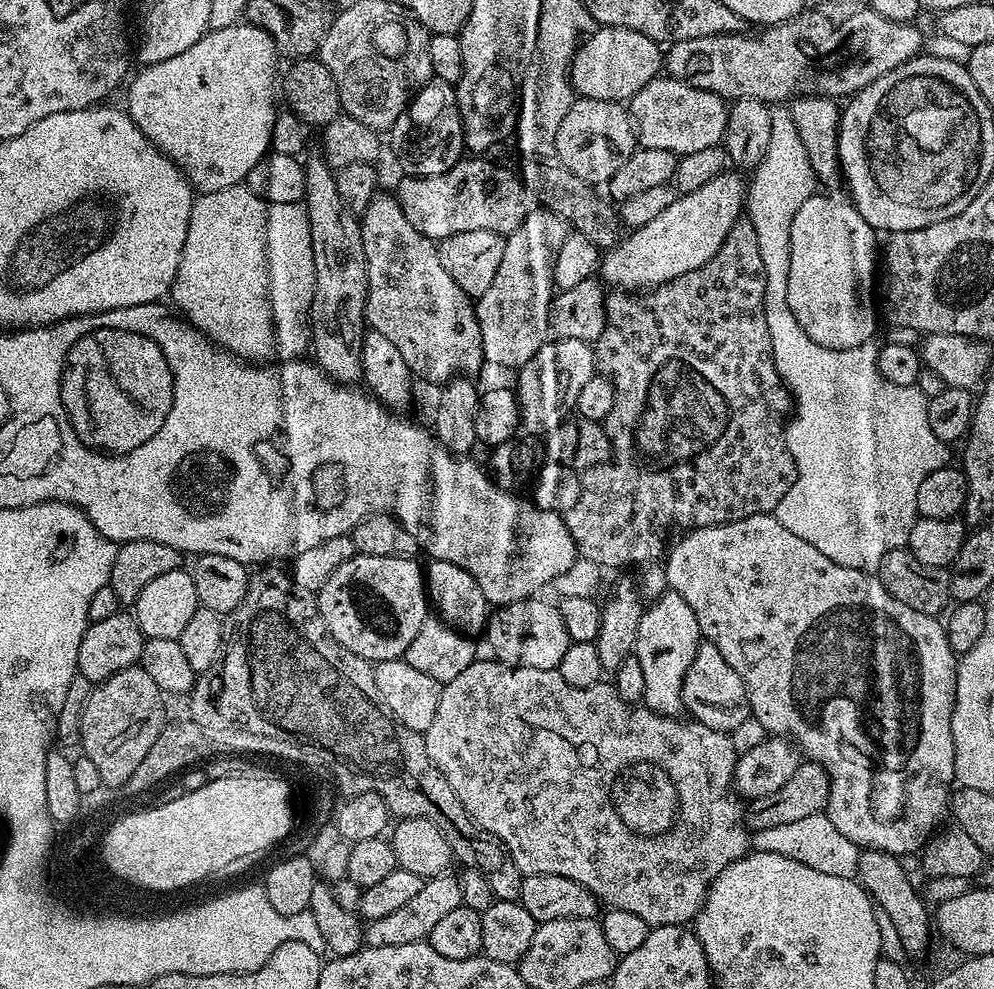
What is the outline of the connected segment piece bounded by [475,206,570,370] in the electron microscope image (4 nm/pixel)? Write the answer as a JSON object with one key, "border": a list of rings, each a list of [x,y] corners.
{"border":[[[540,206],[522,222],[522,226],[518,226],[518,230],[507,233],[504,249],[502,250],[502,262],[498,265],[498,270],[494,274],[494,282],[490,282],[490,290],[486,290],[486,294],[482,294],[475,301],[478,330],[482,330],[482,350],[484,351],[485,361],[489,365],[493,364],[496,368],[512,368],[512,370],[518,370],[526,362],[530,362],[530,358],[534,358],[534,354],[538,354],[538,350],[549,339],[548,315],[550,314],[550,306],[552,305],[554,295],[554,258],[558,258],[558,250],[562,250],[562,242],[566,242],[569,231],[570,225],[567,221],[559,217],[558,214],[549,212]]]}

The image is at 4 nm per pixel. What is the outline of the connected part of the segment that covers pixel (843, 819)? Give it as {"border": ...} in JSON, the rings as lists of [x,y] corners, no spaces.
{"border":[[[757,514],[748,516],[745,520],[735,520],[733,524],[693,528],[681,536],[684,537],[673,548],[671,545],[667,549],[668,561],[663,561],[662,564],[668,588],[686,598],[686,606],[690,606],[690,610],[694,610],[694,618],[698,618],[701,637],[707,643],[718,646],[718,654],[722,654],[726,663],[738,673],[738,678],[742,678],[750,698],[751,719],[760,723],[765,733],[791,742],[811,763],[820,764],[828,771],[830,794],[826,813],[839,833],[850,842],[861,850],[873,848],[901,858],[908,858],[911,852],[919,853],[945,823],[944,816],[946,820],[954,785],[957,783],[952,715],[956,701],[958,656],[952,651],[944,624],[935,616],[918,614],[918,610],[898,602],[898,598],[894,598],[890,590],[882,586],[879,575],[862,568],[838,566],[838,562],[826,558],[822,550],[810,546],[806,538],[790,534],[790,530],[786,530],[786,526],[782,526],[775,515]]]}

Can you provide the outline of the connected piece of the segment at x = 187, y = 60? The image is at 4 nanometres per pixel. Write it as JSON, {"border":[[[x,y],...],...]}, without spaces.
{"border":[[[237,22],[225,29],[214,29],[205,32],[204,36],[198,42],[194,42],[194,46],[190,46],[190,50],[182,50],[182,54],[174,54],[174,58],[166,58],[166,62],[156,62],[154,64],[143,65],[139,70],[140,73],[136,77],[131,77],[128,88],[128,104],[126,103],[126,111],[132,121],[138,126],[138,130],[142,130],[142,134],[146,134],[146,138],[160,152],[168,156],[180,168],[180,172],[188,179],[188,183],[192,185],[197,193],[213,192],[214,190],[226,190],[226,186],[234,186],[235,184],[244,184],[248,179],[250,170],[254,170],[254,166],[258,166],[258,162],[263,156],[268,155],[272,142],[272,123],[278,111],[276,105],[276,96],[278,100],[278,76],[276,80],[276,60],[278,61],[278,53],[276,44],[270,38],[270,34],[266,34],[266,30],[262,30],[258,26],[247,22]]]}

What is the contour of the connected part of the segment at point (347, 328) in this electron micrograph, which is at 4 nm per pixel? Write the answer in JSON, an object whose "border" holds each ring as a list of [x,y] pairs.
{"border":[[[320,154],[305,159],[303,165],[306,190],[302,203],[308,210],[315,274],[309,316],[310,350],[315,363],[329,377],[350,384],[361,377],[361,346],[366,331],[365,304],[369,288],[368,259],[362,246],[357,213],[351,212],[346,202],[342,202],[342,194],[338,194],[336,172]]]}

